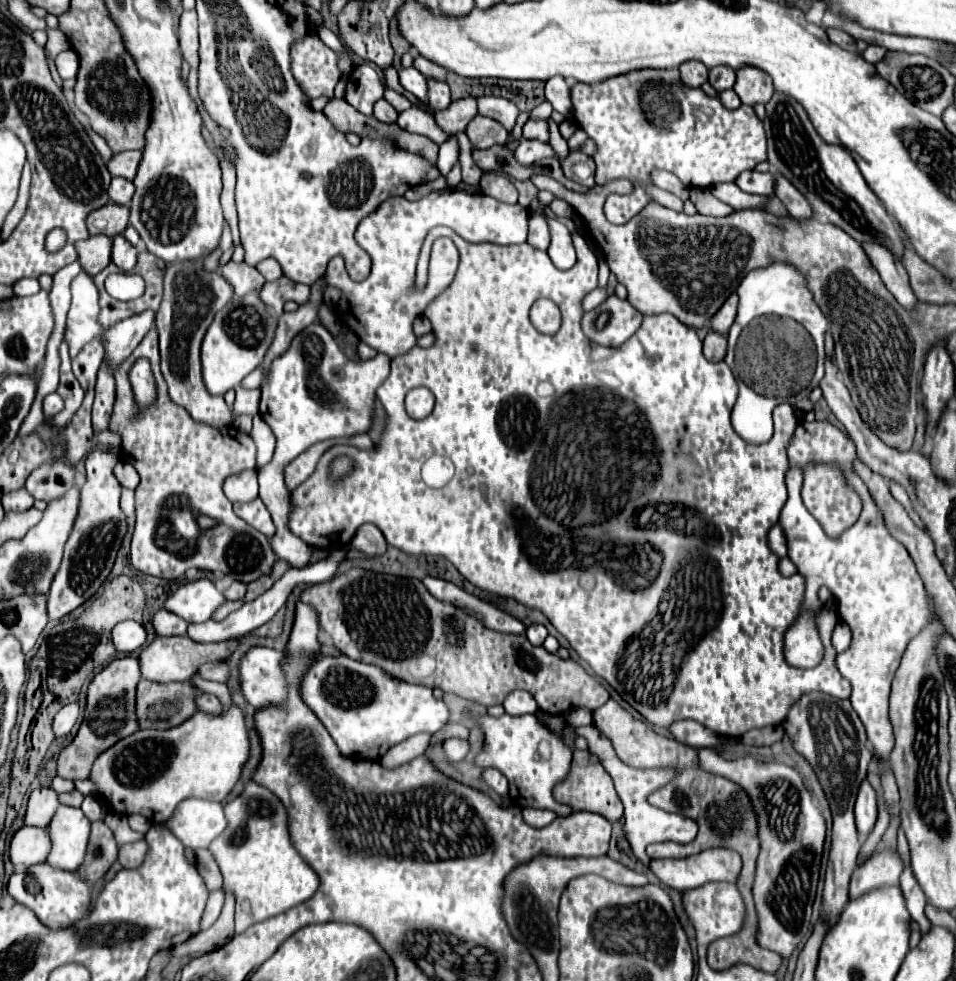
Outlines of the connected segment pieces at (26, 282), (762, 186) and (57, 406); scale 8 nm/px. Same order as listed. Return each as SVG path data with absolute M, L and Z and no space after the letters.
M22 279L14 285L14 295L34 295L40 291L38 279Z
M746 171L742 177L738 177L736 185L746 191L746 193L756 193L756 195L766 195L772 197L776 191L776 175L772 171L768 173L758 173L758 171Z
M50 393L44 397L44 415L56 415L64 409L64 401L58 393Z

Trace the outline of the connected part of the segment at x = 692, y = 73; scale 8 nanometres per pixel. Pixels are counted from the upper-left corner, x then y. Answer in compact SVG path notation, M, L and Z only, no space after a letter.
M686 61L680 65L682 81L690 87L700 87L702 83L708 81L708 67L702 65L700 61Z

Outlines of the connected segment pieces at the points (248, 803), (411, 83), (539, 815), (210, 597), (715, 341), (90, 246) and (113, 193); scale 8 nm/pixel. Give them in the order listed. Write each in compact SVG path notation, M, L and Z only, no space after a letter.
M254 781L248 783L240 797L226 803L224 813L230 825L212 841L210 851L224 875L224 889L236 895L234 934L239 935L254 923L280 915L312 897L318 891L320 879L292 845L286 807L270 789Z
M408 67L408 69L402 69L398 75L400 75L400 83L402 83L402 87L406 91L416 95L420 101L426 101L426 97L428 97L428 83L426 83L426 77L418 69Z
M522 809L522 817L530 827L546 827L550 825L558 815L552 811L542 811L542 809Z
M198 579L182 585L172 597L168 597L164 609L184 617L188 623L204 623L224 603L224 593L216 589L210 579Z
M710 331L704 339L704 357L710 361L722 361L726 355L726 337Z
M94 235L78 241L78 261L88 275L100 273L112 261L112 239L106 235Z
M112 177L112 185L110 185L110 199L118 205L128 205L134 197L134 183L122 177Z

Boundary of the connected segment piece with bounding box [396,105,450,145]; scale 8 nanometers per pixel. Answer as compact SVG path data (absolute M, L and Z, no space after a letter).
M412 105L412 109L408 109L408 111L402 111L396 123L400 125L400 129L404 129L408 133L416 133L416 135L430 137L436 145L442 145L444 141L450 139L450 135L444 133L436 125L434 117L430 113L426 113L426 111L422 111L422 109L418 109L416 105Z

